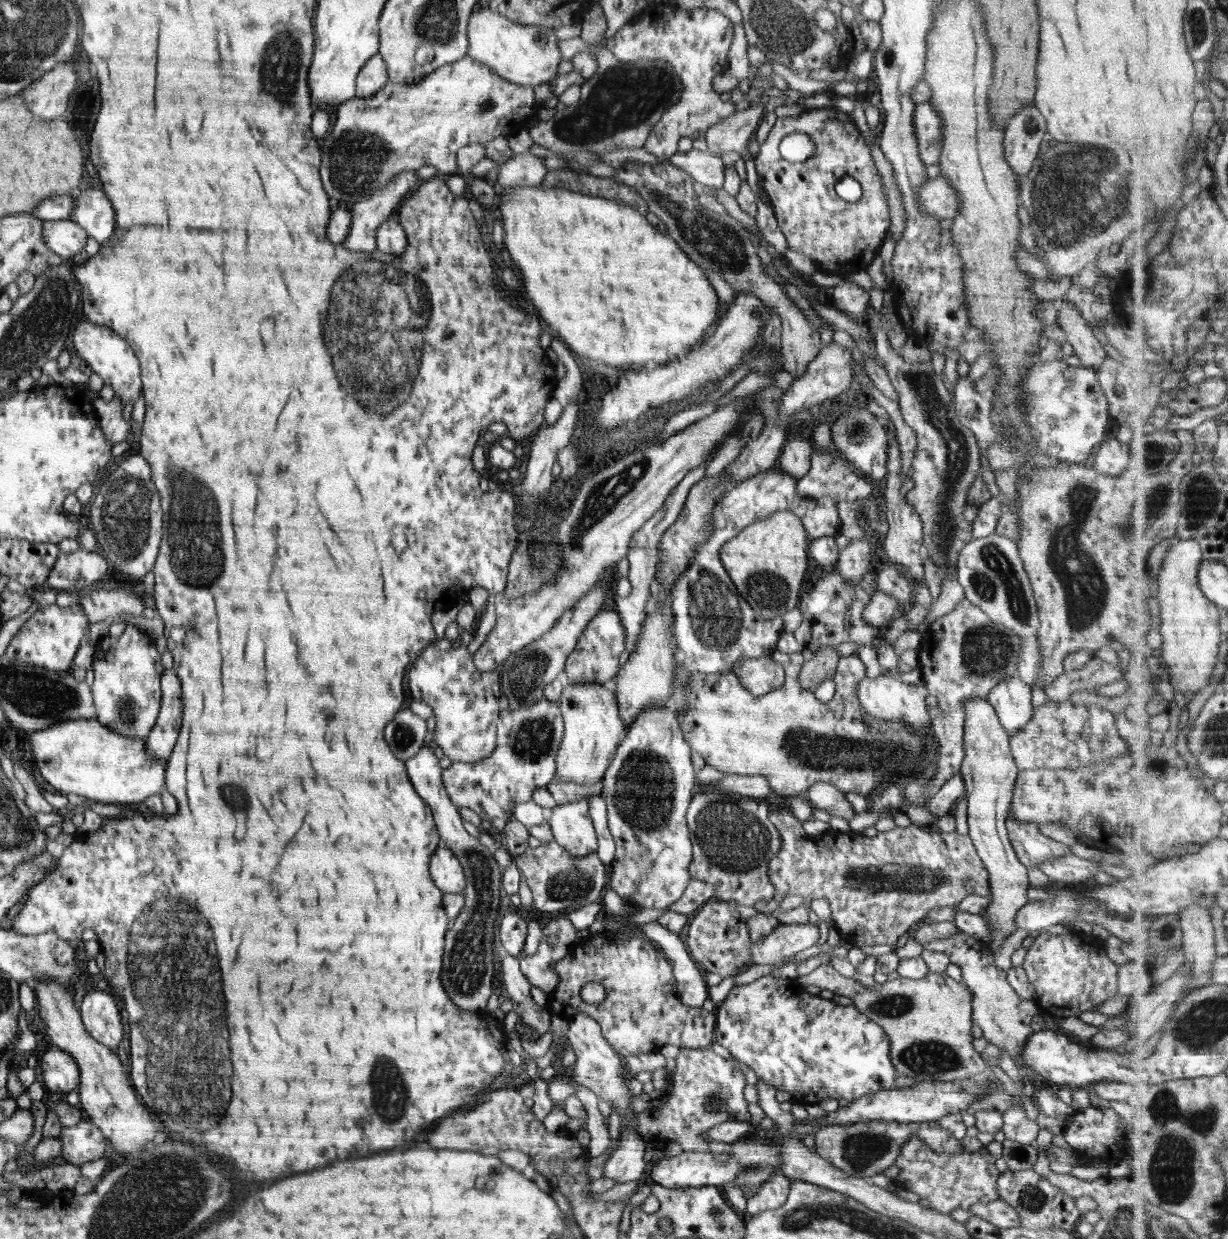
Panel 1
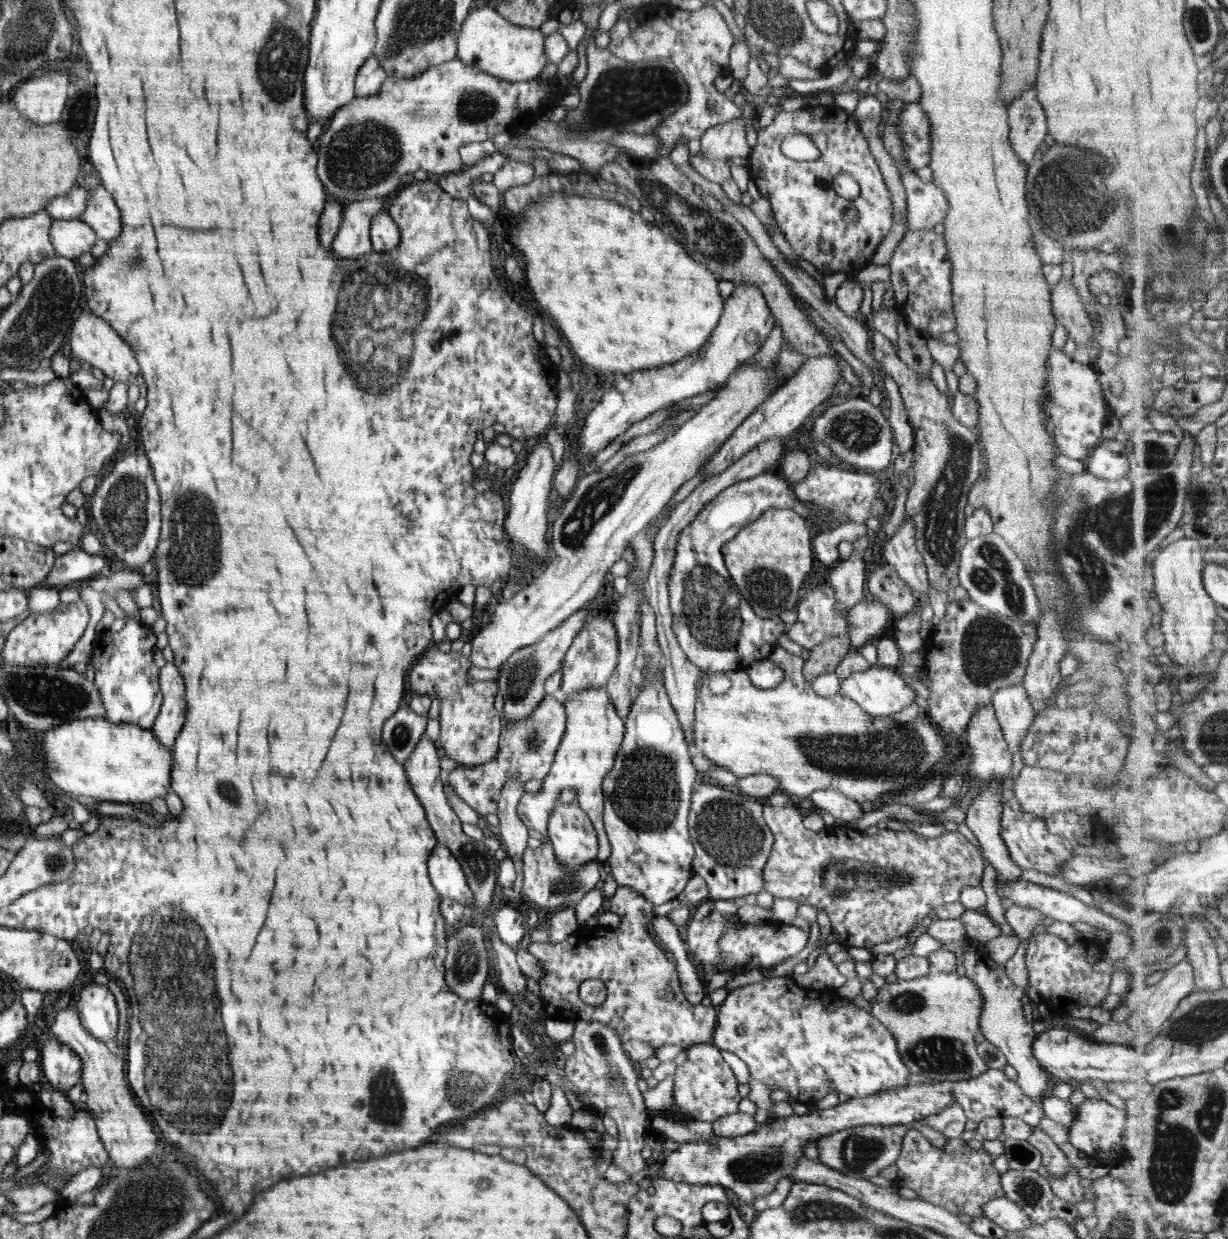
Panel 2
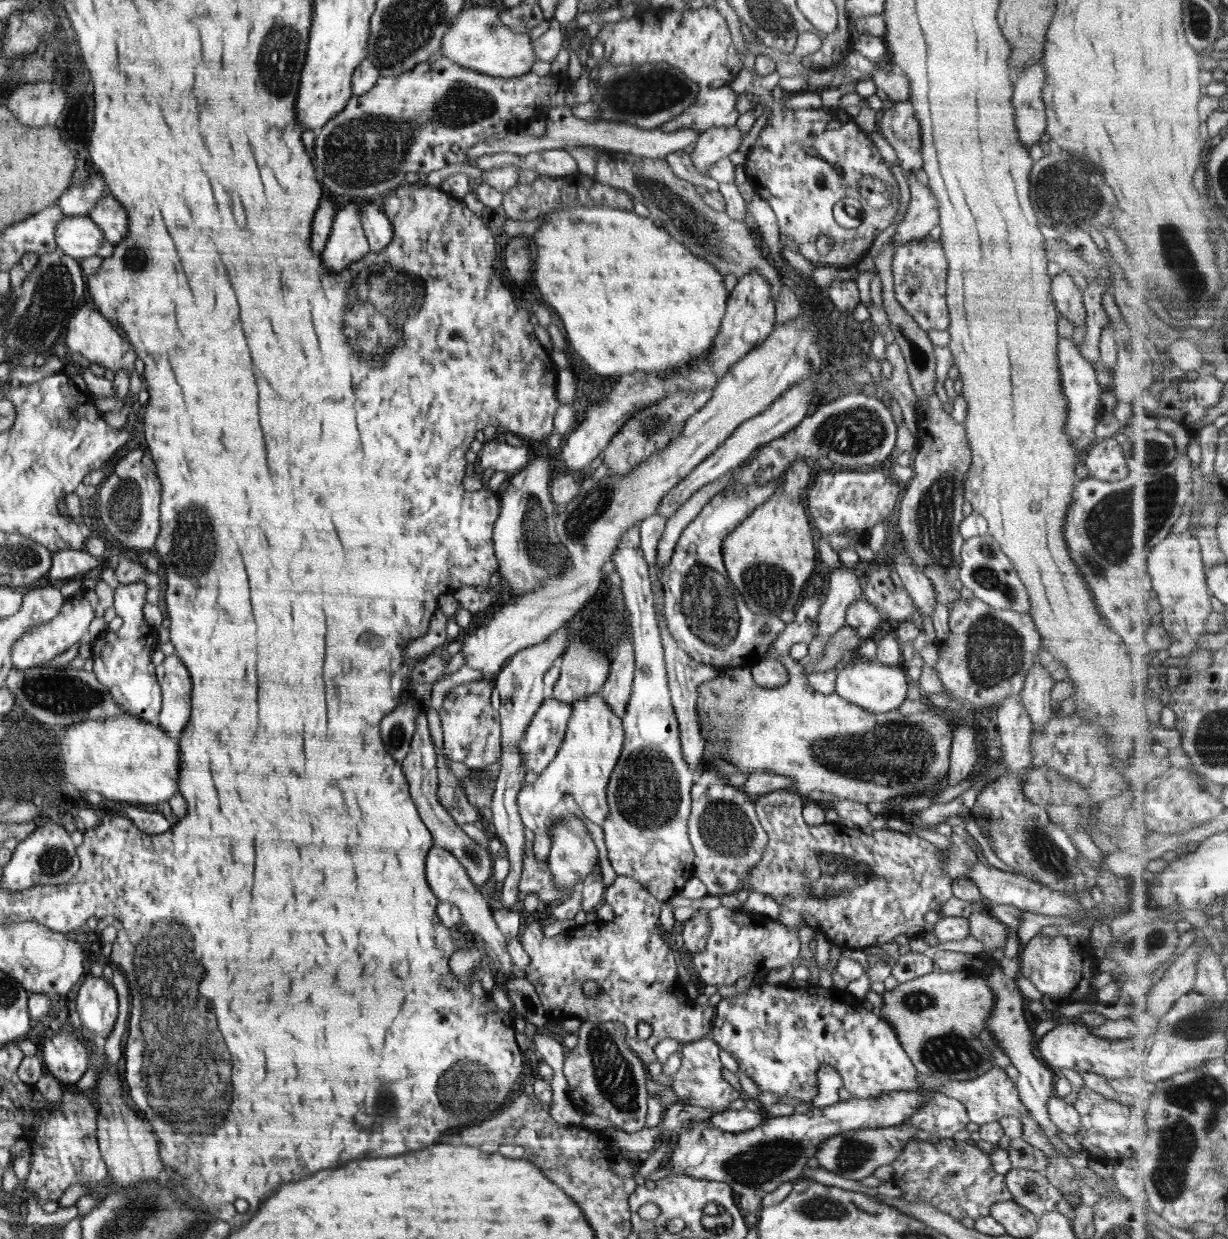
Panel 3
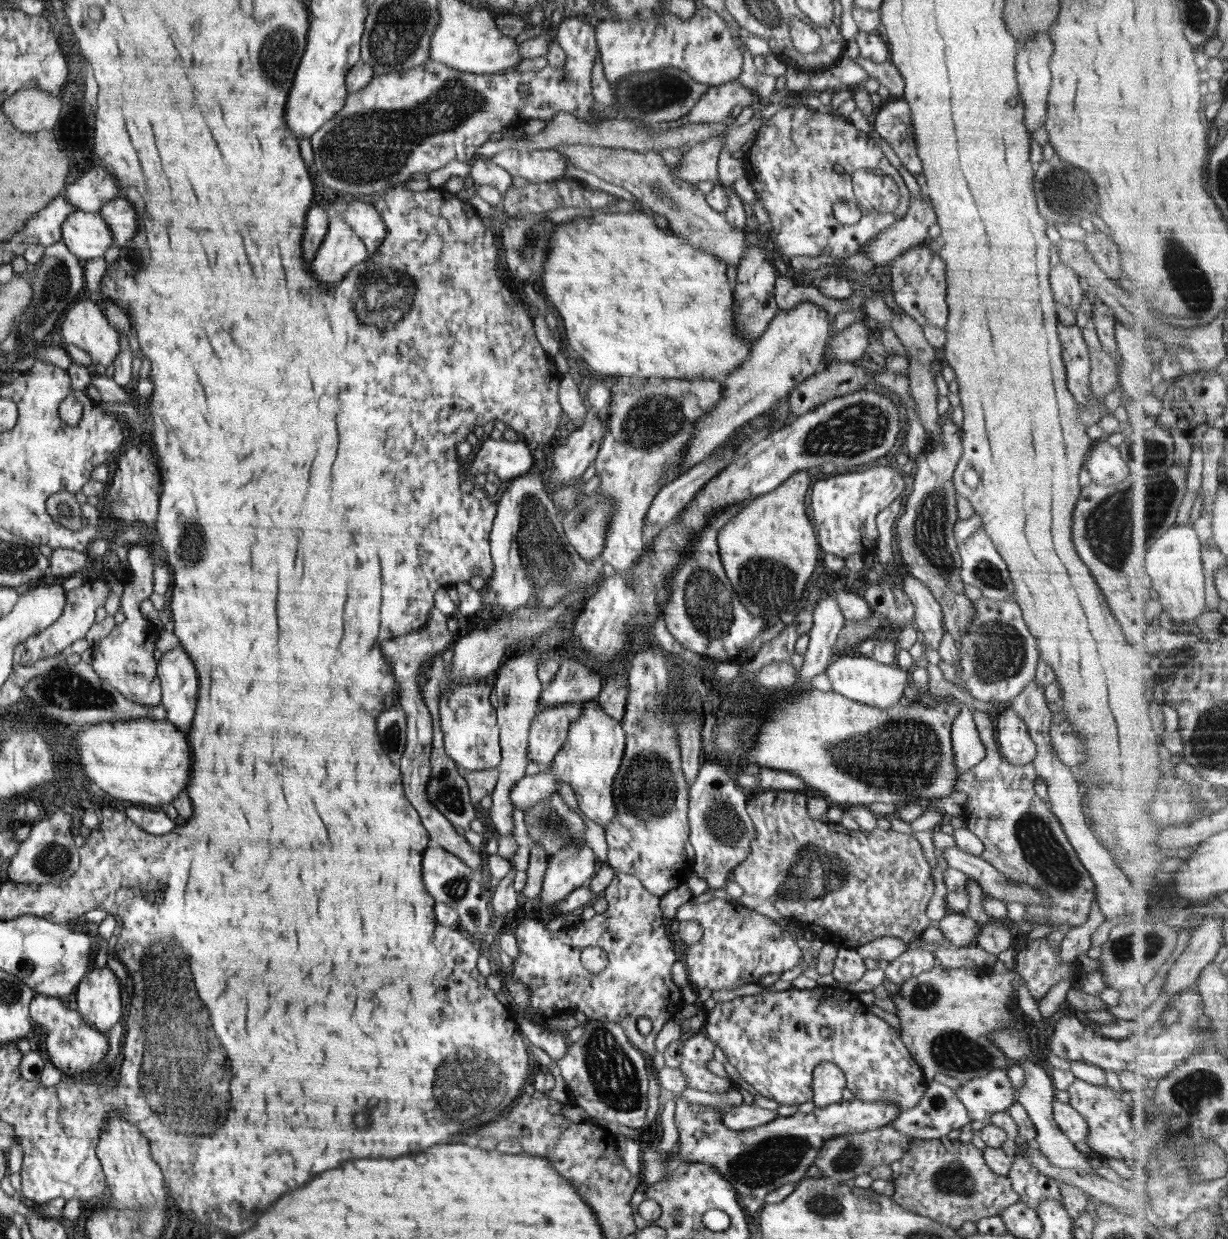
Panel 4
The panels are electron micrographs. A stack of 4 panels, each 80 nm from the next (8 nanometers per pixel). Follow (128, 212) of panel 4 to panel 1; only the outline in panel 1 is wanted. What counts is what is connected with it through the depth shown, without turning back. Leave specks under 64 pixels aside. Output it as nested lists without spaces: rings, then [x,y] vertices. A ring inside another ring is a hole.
[[[86,189],[75,195],[75,206],[70,219],[85,228],[88,236],[99,243],[115,232],[115,208],[103,190]]]

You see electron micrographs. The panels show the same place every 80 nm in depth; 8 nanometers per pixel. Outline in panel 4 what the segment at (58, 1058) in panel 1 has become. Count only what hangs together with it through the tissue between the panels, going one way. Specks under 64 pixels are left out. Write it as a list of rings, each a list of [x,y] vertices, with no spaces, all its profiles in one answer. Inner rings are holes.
[[[37,994],[36,998],[31,1000],[30,1013],[32,1018],[36,1020],[38,1029],[46,1032],[46,1052],[48,1052],[50,1062],[61,1071],[62,1076],[86,1074],[106,1058],[106,1054],[110,1050],[106,1033],[100,1032],[94,1026],[88,1026],[88,1022],[84,1022],[82,1014],[77,1010],[66,1007],[59,997]]]

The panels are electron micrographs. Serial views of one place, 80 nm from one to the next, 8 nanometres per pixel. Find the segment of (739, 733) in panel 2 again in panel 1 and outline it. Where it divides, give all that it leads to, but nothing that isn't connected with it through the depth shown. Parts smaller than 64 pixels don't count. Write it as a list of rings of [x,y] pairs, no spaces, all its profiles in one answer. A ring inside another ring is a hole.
[[[776,649],[775,656],[785,670],[785,681],[781,688],[764,696],[752,696],[732,671],[704,674],[689,671],[686,685],[687,708],[676,711],[684,738],[692,752],[701,754],[705,764],[727,774],[744,776],[760,775],[768,779],[773,792],[785,798],[802,797],[807,788],[817,782],[828,782],[843,793],[860,793],[868,798],[874,790],[880,790],[884,782],[900,784],[917,774],[931,757],[930,747],[934,740],[919,735],[905,727],[900,732],[894,730],[875,731],[864,723],[863,708],[858,700],[858,681],[866,675],[866,666],[857,654],[838,660],[837,690],[832,700],[823,703],[813,692],[804,690],[800,683],[804,657],[802,652],[786,654]]]

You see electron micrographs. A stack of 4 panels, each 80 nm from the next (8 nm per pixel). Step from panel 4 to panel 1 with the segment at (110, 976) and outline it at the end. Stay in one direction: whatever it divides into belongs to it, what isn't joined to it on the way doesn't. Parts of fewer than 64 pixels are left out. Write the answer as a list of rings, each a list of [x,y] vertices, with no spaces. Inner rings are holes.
[[[99,988],[89,991],[85,994],[81,1007],[87,1031],[117,1053],[124,1030],[120,1010],[112,995],[108,994],[108,990],[101,991]]]

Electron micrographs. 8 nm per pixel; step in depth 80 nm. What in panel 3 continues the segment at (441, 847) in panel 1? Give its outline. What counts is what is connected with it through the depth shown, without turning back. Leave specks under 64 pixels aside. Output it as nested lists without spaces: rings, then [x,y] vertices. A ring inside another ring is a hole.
[[[438,845],[434,846],[428,851],[425,860],[425,877],[428,881],[432,893],[436,895],[439,902],[452,903],[456,907],[460,908],[462,914],[462,922],[468,927],[468,932],[471,937],[478,939],[481,945],[485,945],[489,950],[497,964],[500,965],[504,976],[508,979],[516,978],[510,973],[510,963],[512,958],[508,955],[508,938],[498,929],[496,922],[493,918],[493,910],[496,906],[491,905],[491,901],[487,901],[484,898],[482,892],[478,892],[478,888],[472,884],[472,879],[469,878],[466,869],[460,861],[445,848],[440,848]]]

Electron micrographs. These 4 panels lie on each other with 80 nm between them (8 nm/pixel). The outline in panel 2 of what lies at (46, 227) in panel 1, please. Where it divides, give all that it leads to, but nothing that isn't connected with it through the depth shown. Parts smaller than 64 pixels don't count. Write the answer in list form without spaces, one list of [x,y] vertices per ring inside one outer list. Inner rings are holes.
[[[79,218],[55,220],[51,227],[50,237],[56,255],[76,261],[79,256],[92,250],[96,242],[94,231],[90,225],[84,224]]]

